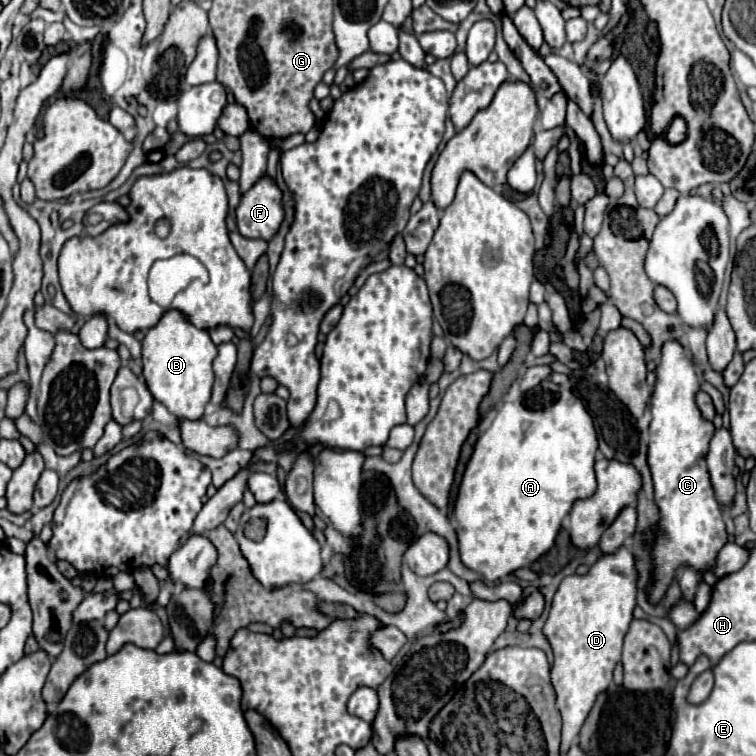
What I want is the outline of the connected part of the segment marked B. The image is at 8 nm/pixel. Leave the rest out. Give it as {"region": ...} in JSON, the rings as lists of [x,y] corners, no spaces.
{"region":[[[165,311],[161,321],[147,331],[143,343],[143,377],[147,381],[147,387],[151,391],[151,395],[161,401],[173,415],[177,415],[179,419],[201,419],[205,405],[211,399],[211,387],[213,387],[213,369],[211,363],[217,357],[217,347],[211,341],[209,333],[205,329],[197,329],[195,325],[191,325],[187,319],[183,319],[183,315],[179,311]]]}

